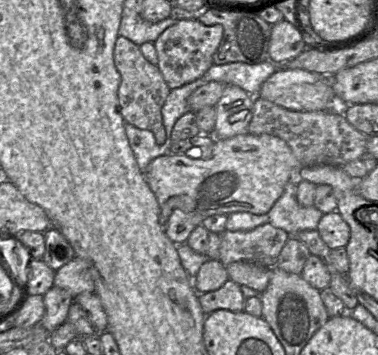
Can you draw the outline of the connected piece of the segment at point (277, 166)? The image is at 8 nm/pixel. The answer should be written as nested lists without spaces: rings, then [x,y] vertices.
[[[247,132],[217,139],[208,159],[165,154],[153,159],[143,173],[157,198],[164,233],[175,245],[182,245],[192,230],[210,216],[235,212],[266,214],[286,184],[296,179],[297,171],[298,161],[283,139]]]

